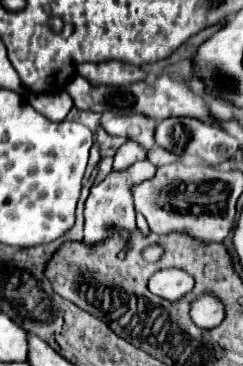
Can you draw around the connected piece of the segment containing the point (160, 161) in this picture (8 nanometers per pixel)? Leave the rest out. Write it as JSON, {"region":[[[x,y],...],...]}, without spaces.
{"region":[[[156,147],[152,151],[148,151],[148,159],[160,167],[160,165],[168,165],[168,163],[176,163],[176,161],[182,161],[182,157],[178,155],[172,155],[172,153],[166,153],[162,147]]]}

